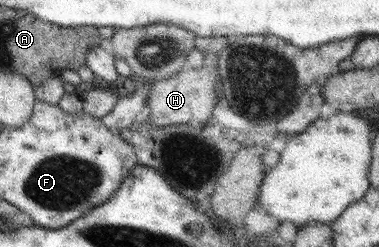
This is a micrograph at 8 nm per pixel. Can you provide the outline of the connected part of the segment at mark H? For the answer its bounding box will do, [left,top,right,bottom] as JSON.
[147,67,220,127]

